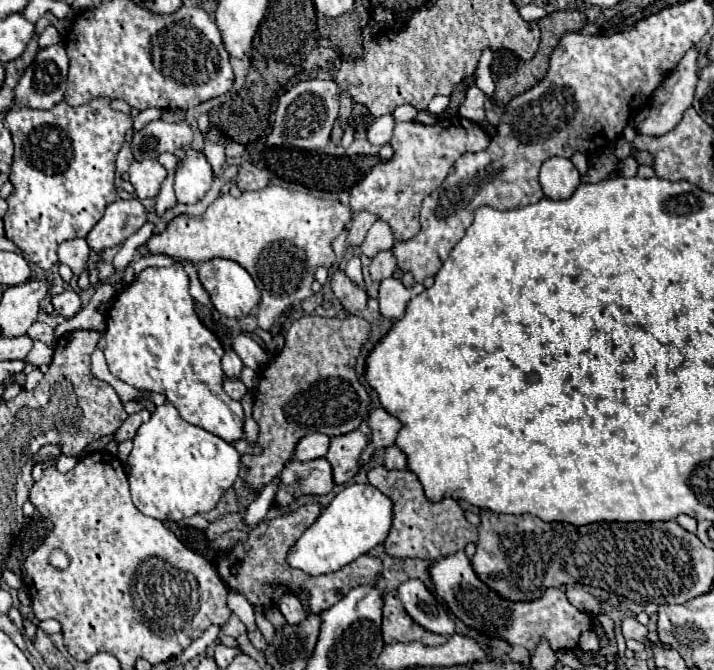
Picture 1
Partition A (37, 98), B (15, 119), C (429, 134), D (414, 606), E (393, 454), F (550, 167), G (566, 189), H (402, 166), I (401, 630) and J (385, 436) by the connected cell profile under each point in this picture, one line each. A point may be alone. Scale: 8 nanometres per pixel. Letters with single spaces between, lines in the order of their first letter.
A
B
C H
D
E
F G
I
J

